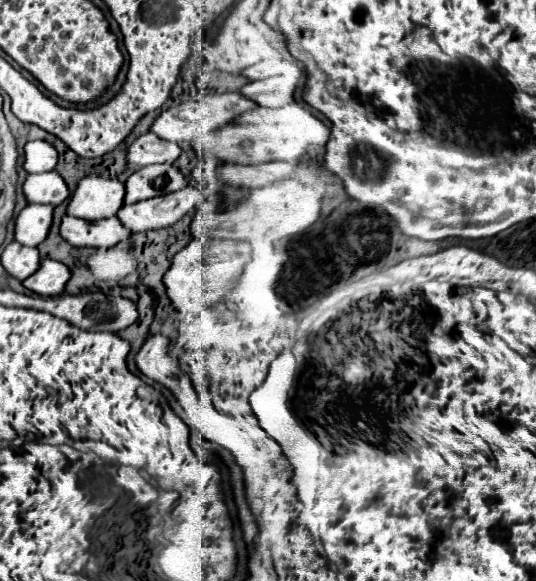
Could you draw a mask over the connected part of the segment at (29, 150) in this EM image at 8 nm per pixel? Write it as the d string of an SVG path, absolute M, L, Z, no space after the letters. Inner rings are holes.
M32 140L24 146L22 168L28 174L50 172L50 170L54 170L56 162L58 162L58 152L54 150L52 144L48 144L44 140Z

